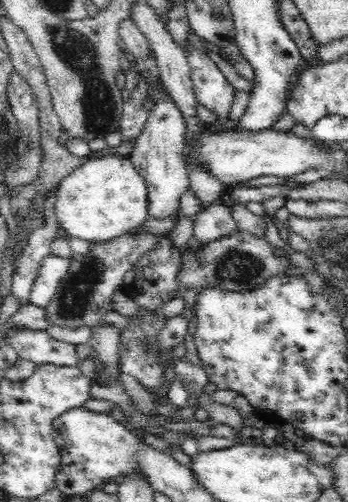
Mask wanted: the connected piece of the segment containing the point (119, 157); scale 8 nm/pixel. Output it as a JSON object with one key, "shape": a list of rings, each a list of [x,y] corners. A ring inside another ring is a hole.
{"shape":[[[116,150],[95,153],[66,175],[58,184],[56,217],[68,234],[94,242],[114,240],[149,220],[148,187],[144,177],[136,170],[130,156]]]}

